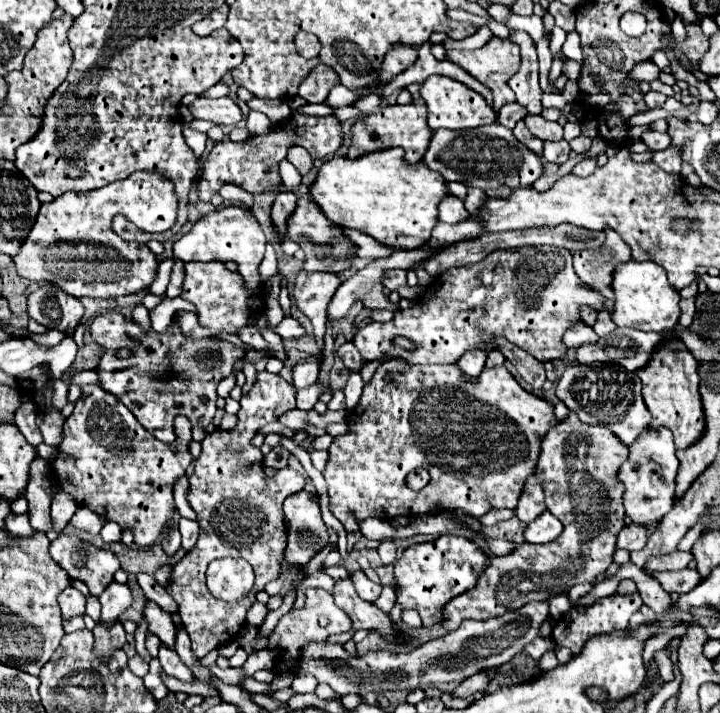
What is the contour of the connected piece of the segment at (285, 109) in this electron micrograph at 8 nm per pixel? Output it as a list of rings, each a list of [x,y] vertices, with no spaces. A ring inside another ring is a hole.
[[[253,97],[251,101],[247,101],[247,105],[251,109],[255,109],[255,111],[265,113],[275,125],[281,125],[291,115],[291,107],[287,103],[269,103],[269,101],[263,101],[263,99]]]

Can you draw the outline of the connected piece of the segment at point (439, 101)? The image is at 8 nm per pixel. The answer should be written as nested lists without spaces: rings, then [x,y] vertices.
[[[431,75],[419,89],[421,97],[427,103],[427,113],[429,113],[429,127],[431,129],[471,129],[471,127],[481,127],[481,125],[489,125],[497,119],[495,111],[485,103],[485,99],[475,93],[473,89],[469,89],[467,85],[449,79],[449,77],[441,77],[441,75]]]

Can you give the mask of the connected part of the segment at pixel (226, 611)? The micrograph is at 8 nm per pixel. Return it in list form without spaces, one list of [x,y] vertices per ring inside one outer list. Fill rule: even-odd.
[[[261,371],[261,373],[257,373],[257,381],[255,381],[253,389],[245,397],[241,397],[239,403],[241,403],[241,417],[239,417],[237,427],[233,431],[215,431],[215,433],[207,435],[203,439],[203,443],[201,443],[203,451],[201,451],[201,457],[195,461],[193,475],[189,477],[189,495],[187,495],[187,499],[189,499],[189,505],[193,507],[193,511],[197,515],[205,515],[205,519],[199,517],[199,525],[201,525],[199,539],[197,539],[195,547],[175,565],[175,569],[173,569],[173,583],[167,589],[167,593],[179,605],[179,615],[181,615],[181,621],[183,621],[189,637],[191,637],[191,651],[193,651],[193,655],[197,659],[207,655],[211,649],[215,649],[215,647],[219,647],[223,643],[233,641],[239,635],[241,627],[247,621],[249,607],[257,601],[255,593],[265,589],[265,585],[279,575],[281,551],[285,549],[285,541],[287,541],[285,531],[281,531],[281,523],[283,523],[281,505],[283,505],[285,497],[301,491],[303,485],[305,485],[305,477],[299,471],[289,469],[289,467],[279,469],[273,479],[265,479],[265,473],[263,473],[263,453],[257,447],[251,445],[253,435],[261,427],[265,427],[267,423],[273,423],[285,411],[295,409],[295,387],[289,385],[279,375],[271,375],[267,371]],[[207,515],[217,515],[217,521],[209,519]],[[217,557],[245,557],[253,565],[253,569],[255,569],[255,589],[253,589],[251,597],[245,599],[245,603],[223,603],[223,601],[215,599],[209,593],[209,589],[205,585],[205,569]]]

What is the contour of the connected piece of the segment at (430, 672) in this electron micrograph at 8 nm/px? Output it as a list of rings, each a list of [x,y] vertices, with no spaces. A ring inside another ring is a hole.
[[[529,603],[521,611],[509,611],[509,615],[487,619],[487,621],[463,621],[457,631],[447,633],[439,639],[423,643],[407,653],[371,651],[365,655],[351,657],[339,643],[321,643],[321,659],[325,665],[301,665],[295,675],[311,673],[319,683],[331,685],[339,695],[359,693],[359,695],[387,695],[391,691],[409,691],[417,687],[435,687],[439,683],[459,685],[463,679],[487,669],[499,667],[521,653],[533,639],[539,637],[541,625],[547,619],[547,603]]]

